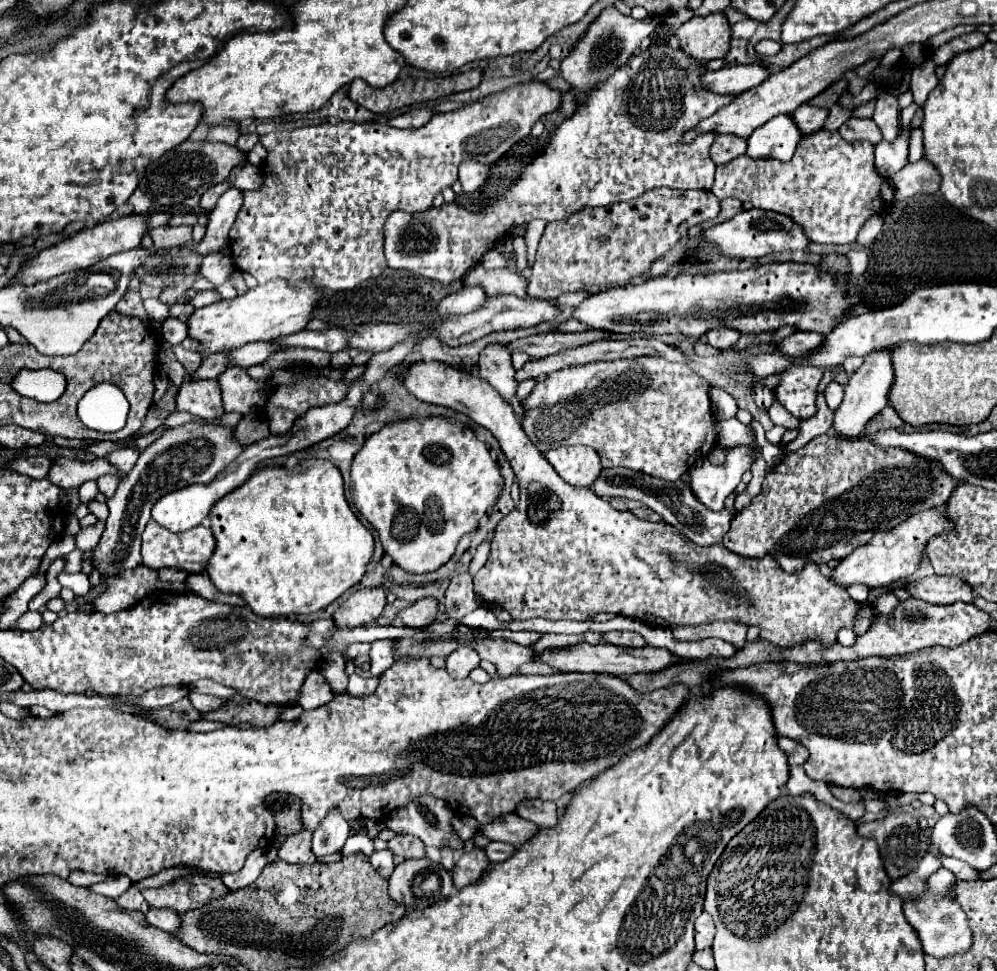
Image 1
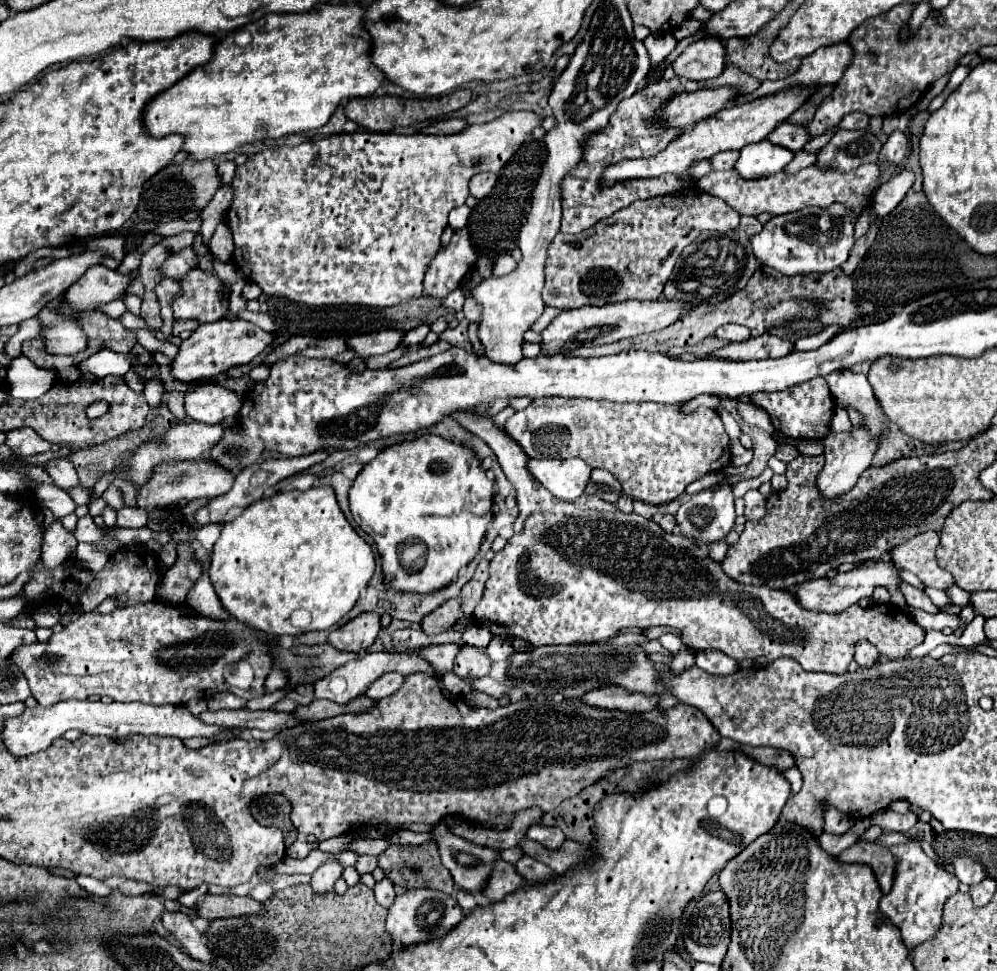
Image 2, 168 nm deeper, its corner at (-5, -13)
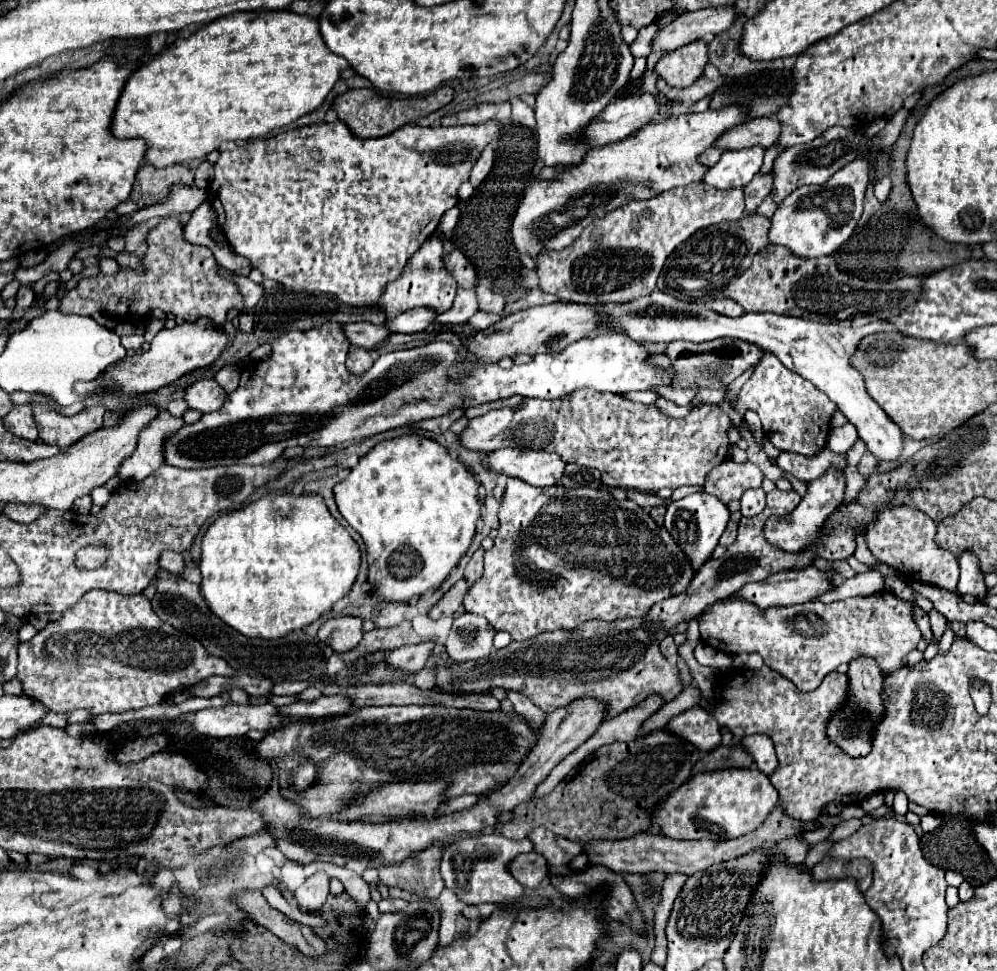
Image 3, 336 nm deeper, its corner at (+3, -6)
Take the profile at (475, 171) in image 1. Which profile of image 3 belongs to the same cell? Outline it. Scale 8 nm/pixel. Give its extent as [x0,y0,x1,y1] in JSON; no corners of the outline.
[469,143,495,187]

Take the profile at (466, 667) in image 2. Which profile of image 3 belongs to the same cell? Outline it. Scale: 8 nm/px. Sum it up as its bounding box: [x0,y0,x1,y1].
[445,613,497,661]

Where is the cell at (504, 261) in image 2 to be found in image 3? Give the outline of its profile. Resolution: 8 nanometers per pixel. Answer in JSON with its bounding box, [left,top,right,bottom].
[435,289,477,323]

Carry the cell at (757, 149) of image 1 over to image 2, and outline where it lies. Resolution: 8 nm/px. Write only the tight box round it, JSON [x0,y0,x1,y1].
[735,140,793,178]

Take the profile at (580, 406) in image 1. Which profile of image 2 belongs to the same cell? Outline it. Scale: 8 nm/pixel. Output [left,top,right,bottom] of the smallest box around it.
[505,398,731,504]

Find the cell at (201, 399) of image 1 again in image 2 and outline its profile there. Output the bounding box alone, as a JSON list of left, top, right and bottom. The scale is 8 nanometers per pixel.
[185,384,243,424]

